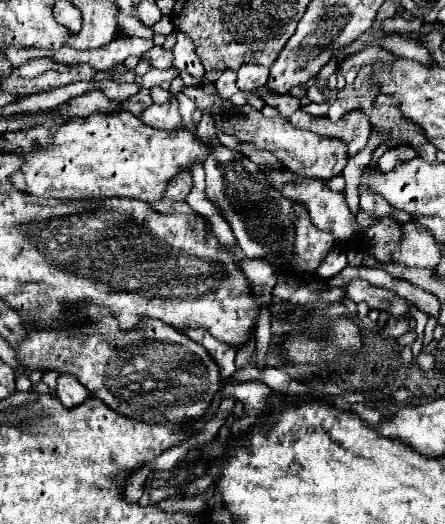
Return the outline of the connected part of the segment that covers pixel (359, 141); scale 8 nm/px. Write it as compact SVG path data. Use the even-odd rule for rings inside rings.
M361 106L354 108L337 122L328 121L328 117L314 117L308 113L294 113L290 121L294 127L308 129L322 136L335 137L348 145L348 157L354 157L362 151L370 137L370 123L368 117L360 113Z

